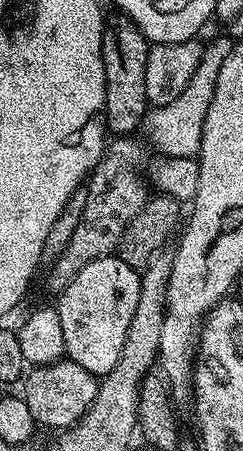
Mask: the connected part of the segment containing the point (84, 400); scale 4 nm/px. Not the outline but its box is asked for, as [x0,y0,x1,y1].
[21,359,99,431]

